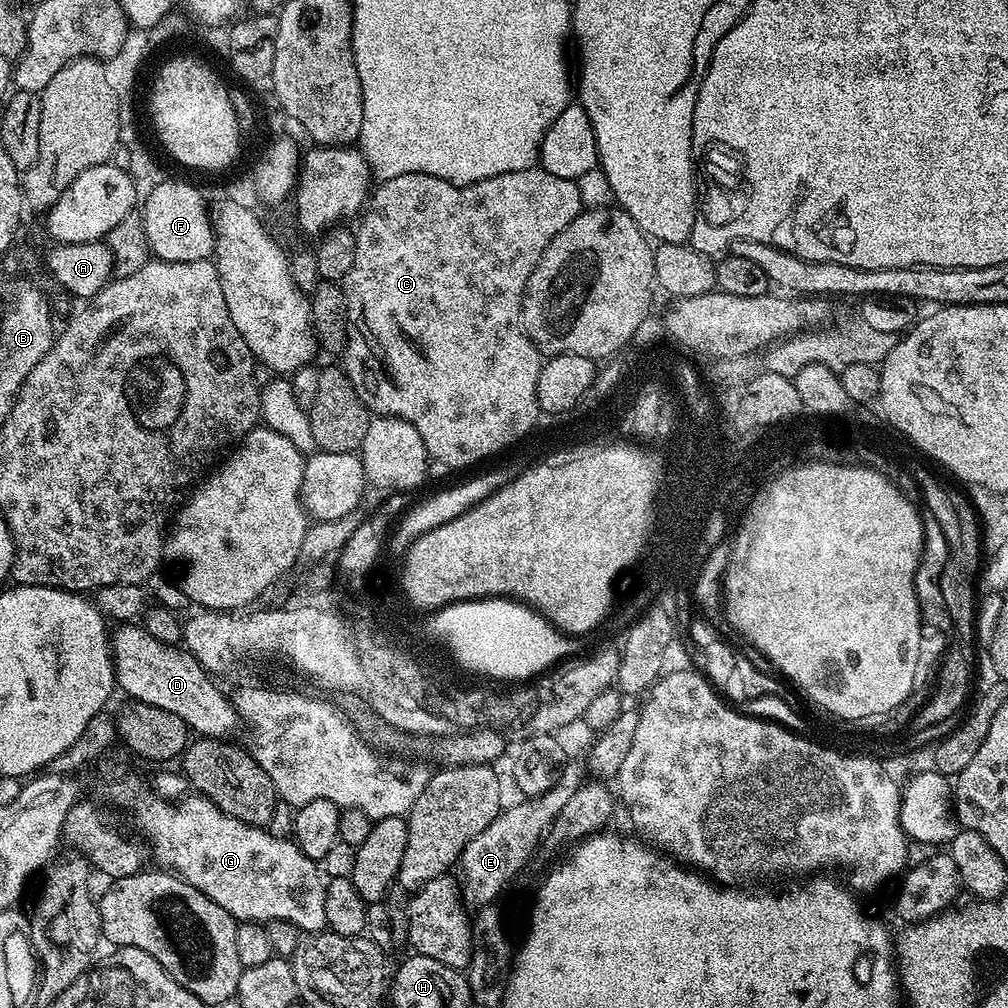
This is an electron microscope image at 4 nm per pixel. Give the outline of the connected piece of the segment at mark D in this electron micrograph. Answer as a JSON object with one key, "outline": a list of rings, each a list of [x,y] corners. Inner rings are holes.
{"outline":[[[128,622],[111,633],[112,664],[116,667],[116,688],[124,691],[128,698],[138,703],[156,706],[161,710],[168,710],[182,718],[193,733],[204,738],[231,737],[231,732],[238,728],[238,717],[235,703],[224,697],[224,692],[215,684],[213,677],[205,670],[195,655],[190,651],[183,652],[183,647],[166,642],[158,642],[143,626]]]}

